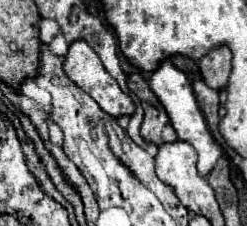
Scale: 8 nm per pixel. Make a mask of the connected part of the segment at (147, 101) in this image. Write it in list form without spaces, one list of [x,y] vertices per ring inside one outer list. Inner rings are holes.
[[[140,72],[130,74],[128,88],[140,98],[142,108],[144,108],[144,122],[142,122],[142,128],[140,128],[142,138],[146,142],[154,142],[156,146],[160,146],[162,142],[178,140],[176,130],[172,128],[164,106],[160,104],[156,94],[150,90],[148,82],[144,80],[144,76]]]

